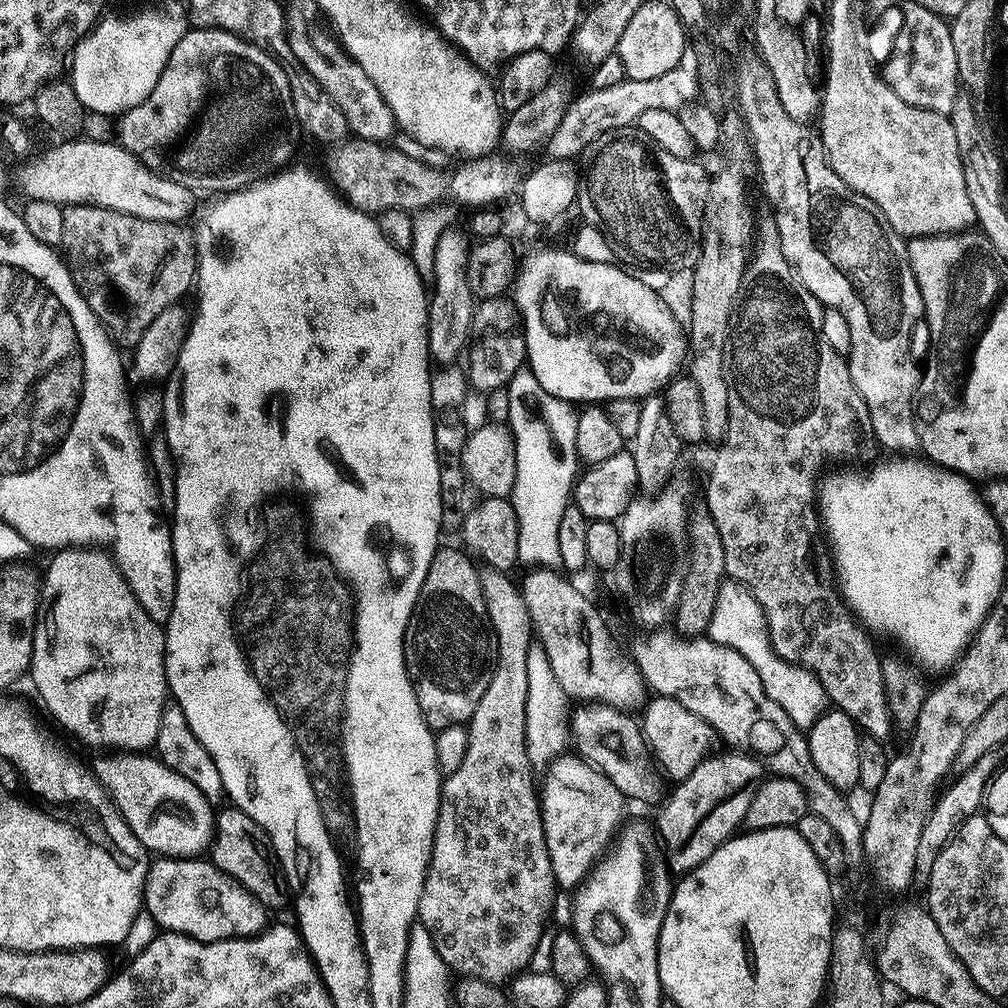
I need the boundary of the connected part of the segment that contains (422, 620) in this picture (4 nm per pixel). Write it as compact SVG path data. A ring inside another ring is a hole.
M441 546L436 549L436 556L430 562L430 570L416 599L416 609L408 619L408 633L404 635L404 660L408 663L408 674L414 681L424 720L433 730L469 723L474 710L478 710L478 702L482 702L482 694L486 694L486 686L490 686L490 678L494 678L498 662L498 638L492 629L486 598L482 596L481 573L476 572L473 557L457 548Z

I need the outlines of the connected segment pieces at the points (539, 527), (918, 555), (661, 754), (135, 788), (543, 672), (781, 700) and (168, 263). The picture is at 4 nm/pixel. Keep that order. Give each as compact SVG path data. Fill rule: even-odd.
M531 370L516 372L511 382L506 385L506 389L510 402L509 420L506 424L516 442L517 472L510 499L518 520L518 561L521 565L556 570L561 567L558 554L558 522L562 522L562 514L570 507L572 489L578 479L577 413L572 412L573 405L569 401L550 394L550 390L545 390L542 382L534 378Z
M880 464L872 473L869 474L865 480L840 480L828 492L828 497L823 497L826 504L826 518L822 520L822 524L828 527L828 540L832 543L832 552L836 555L836 572L840 575L840 588L843 599L847 602L848 606L867 624L869 629L875 630L877 628L880 632L885 632L888 636L893 636L896 640L901 640L908 648L913 648L918 655L924 660L949 660L955 662L964 655L964 649L968 647L971 639L975 636L976 631L983 626L984 619L987 618L988 613L991 612L992 607L996 605L996 600L1000 596L1002 586L1006 583L1006 576L1004 576L1004 548L1006 548L1005 541L1000 539L1000 528L996 525L996 519L992 516L992 510L984 503L983 499L972 489L973 481L969 477L962 476L958 472L949 472L939 466L927 466L923 468L920 464Z
M653 695L643 705L644 720L639 721L640 730L644 735L644 742L647 745L651 759L660 763L660 768L672 779L672 782L679 782L689 776L705 756L713 751L712 740L714 733L712 727L698 714L690 714L682 702L678 702L669 696ZM652 699L652 701L650 701ZM648 704L648 705L647 705Z
M100 754L94 776L120 816L149 853L164 858L196 858L212 843L213 805L192 782L152 754Z
M536 646L527 657L527 691L525 706L525 742L531 767L547 769L557 756L570 744L570 698L558 686L558 678L554 678L554 670L550 670L550 662L543 649Z
M725 582L720 585L718 594L718 606L714 608L714 618L707 630L707 635L715 644L725 644L727 648L733 648L754 670L758 670L758 678L762 678L762 686L766 694L794 722L794 726L801 730L807 730L818 722L818 718L824 715L830 701L822 682L812 672L804 668L797 668L795 664L788 664L781 660L768 637L768 623L764 617L762 606L750 595L745 588L741 588L735 582Z
M69 204L63 209L63 235L64 243L62 245L62 256L66 261L69 270L74 278L74 286L78 286L78 290L82 294L82 298L86 298L86 306L90 306L90 310L94 310L94 314L103 324L104 329L108 331L109 336L117 345L135 346L143 336L143 332L148 326L162 314L164 310L172 305L179 305L184 299L183 296L193 291L194 281L196 278L196 246L194 236L191 231L184 229L183 223L177 222L154 222L153 220L143 220L142 218L134 218L130 214L122 214L115 212L109 208L99 208L93 204Z

